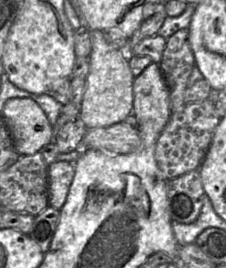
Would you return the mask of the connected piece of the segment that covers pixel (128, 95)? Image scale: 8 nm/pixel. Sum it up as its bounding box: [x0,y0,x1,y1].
[80,30,134,129]

